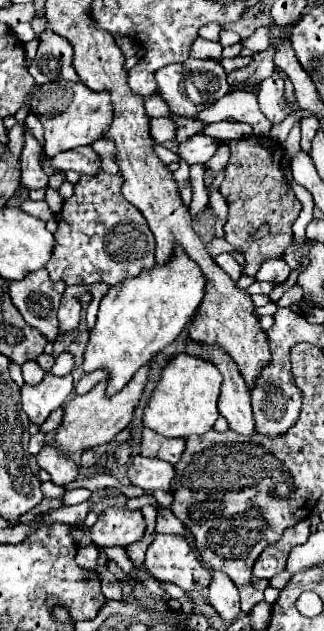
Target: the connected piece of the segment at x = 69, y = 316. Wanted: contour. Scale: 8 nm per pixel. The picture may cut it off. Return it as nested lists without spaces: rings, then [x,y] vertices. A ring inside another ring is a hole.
[[[75,284],[75,286],[65,288],[65,294],[61,298],[61,306],[59,306],[59,312],[57,312],[61,332],[71,332],[73,328],[77,328],[79,314],[81,314],[79,296],[85,294],[85,292],[87,292],[87,286],[83,286],[83,284]]]

